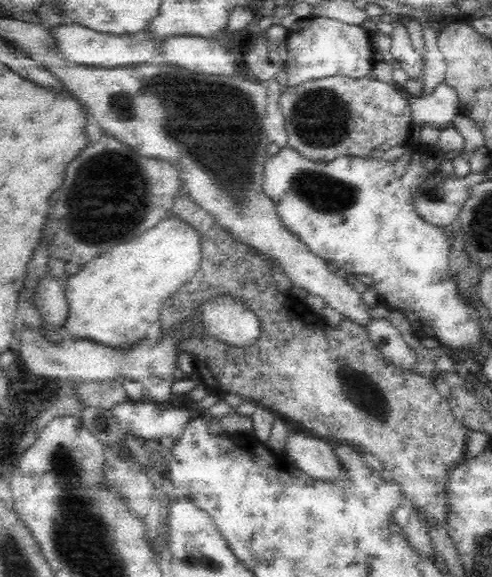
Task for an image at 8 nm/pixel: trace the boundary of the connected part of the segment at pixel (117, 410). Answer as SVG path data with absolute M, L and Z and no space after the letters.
M147 398L134 403L111 403L109 409L125 432L140 439L174 441L189 421L186 409L162 409Z

